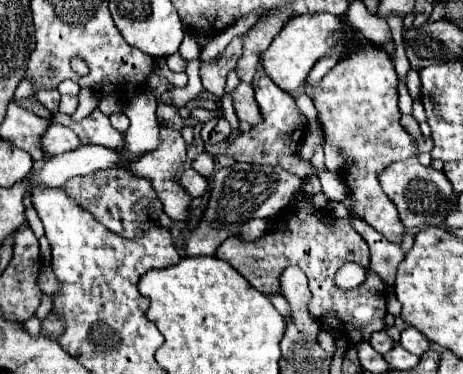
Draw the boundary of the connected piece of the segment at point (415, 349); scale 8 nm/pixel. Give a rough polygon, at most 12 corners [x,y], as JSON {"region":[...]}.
{"region":[[418,329],[402,331],[400,345],[418,355],[430,349],[428,341]]}

